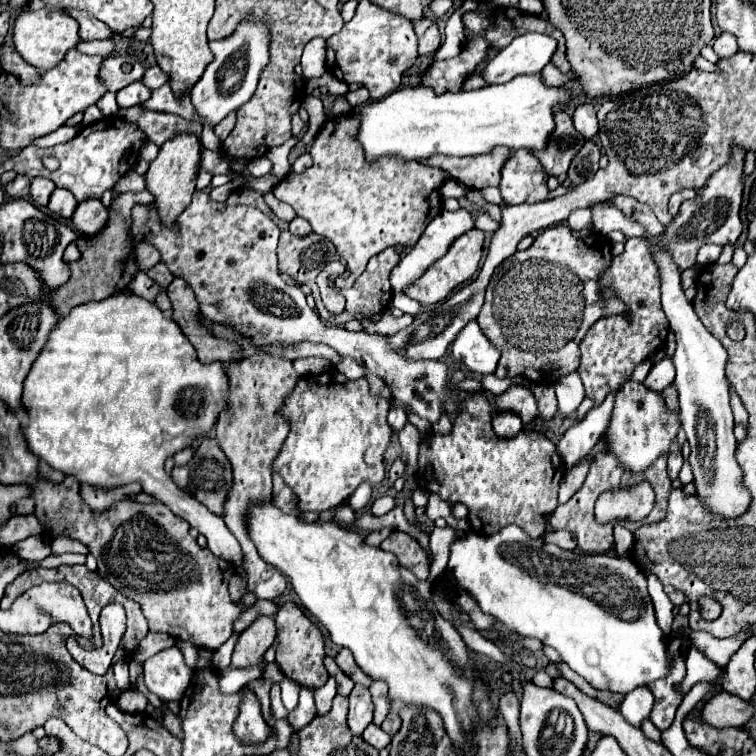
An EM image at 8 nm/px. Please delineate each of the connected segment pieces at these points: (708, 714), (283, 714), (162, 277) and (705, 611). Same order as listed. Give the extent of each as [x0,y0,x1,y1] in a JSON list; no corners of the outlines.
[[699,692,755,728],[271,684,287,718],[147,262,173,288],[699,598,721,618]]

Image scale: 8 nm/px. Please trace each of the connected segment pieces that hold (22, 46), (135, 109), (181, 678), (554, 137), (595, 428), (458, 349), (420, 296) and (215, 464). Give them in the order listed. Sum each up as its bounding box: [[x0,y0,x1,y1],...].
[[13,8,81,72],[119,104,202,146],[143,646,193,702],[533,110,585,182],[557,392,613,466],[451,320,499,374],[405,228,483,306],[173,438,233,514]]

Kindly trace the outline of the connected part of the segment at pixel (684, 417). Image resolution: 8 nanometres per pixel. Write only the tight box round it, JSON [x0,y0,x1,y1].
[653,248,751,518]

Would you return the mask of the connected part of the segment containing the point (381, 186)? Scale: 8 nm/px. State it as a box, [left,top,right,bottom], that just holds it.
[273,114,447,284]

